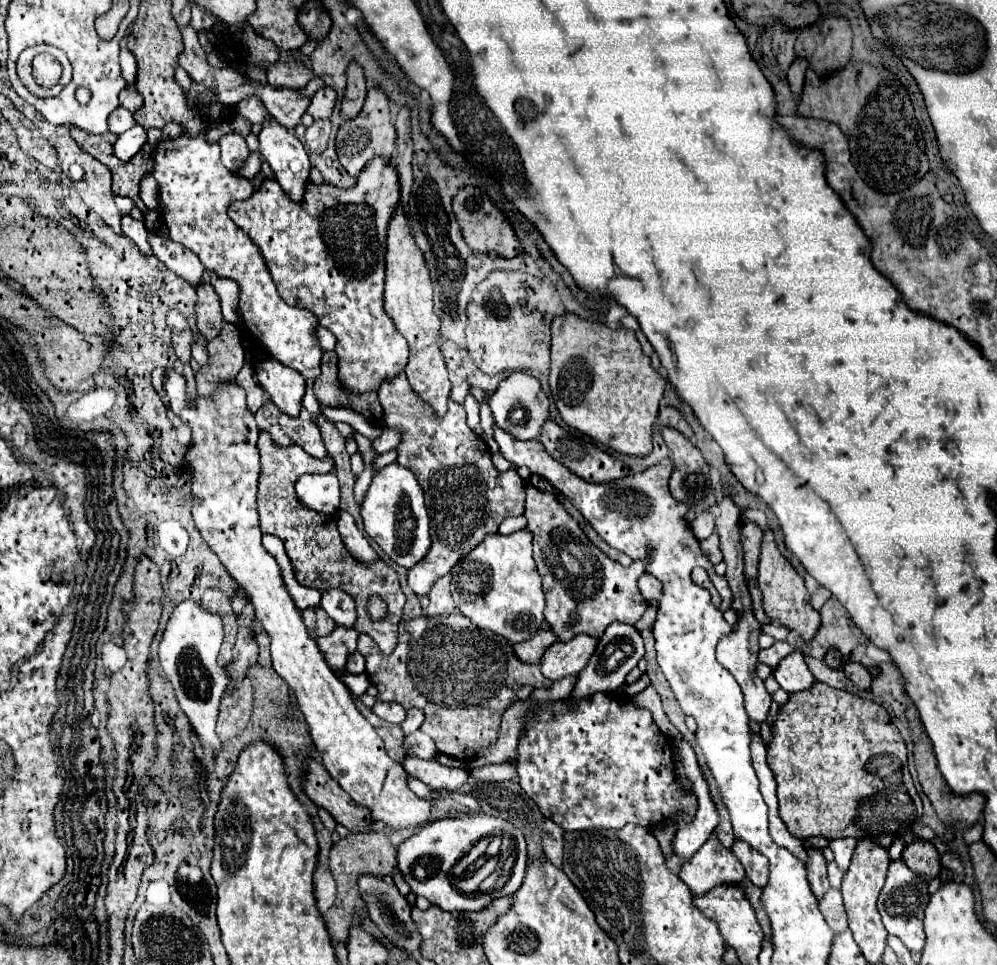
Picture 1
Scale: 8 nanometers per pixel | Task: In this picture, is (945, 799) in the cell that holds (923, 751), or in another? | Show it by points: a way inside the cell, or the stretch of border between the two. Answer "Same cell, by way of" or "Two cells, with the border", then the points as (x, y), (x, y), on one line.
Same cell, by way of (931, 775)

